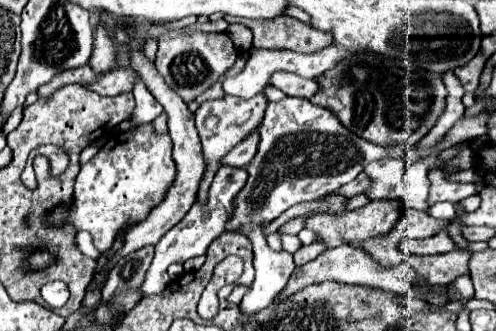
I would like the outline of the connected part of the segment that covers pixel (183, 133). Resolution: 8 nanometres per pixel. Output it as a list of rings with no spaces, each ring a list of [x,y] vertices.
[[[130,48],[130,66],[132,70],[140,76],[140,80],[148,86],[148,90],[154,94],[154,98],[164,106],[166,114],[168,114],[168,133],[174,144],[174,162],[178,168],[178,178],[172,184],[172,188],[168,190],[164,202],[160,206],[156,206],[156,210],[150,214],[150,218],[146,218],[144,222],[140,222],[140,226],[134,226],[132,230],[128,230],[128,234],[122,240],[122,246],[116,250],[116,254],[112,254],[112,258],[108,260],[108,264],[104,266],[104,274],[108,274],[110,268],[116,266],[116,262],[124,256],[128,256],[130,252],[136,252],[144,246],[156,246],[160,242],[160,238],[180,222],[180,218],[184,218],[184,214],[192,208],[192,204],[196,202],[196,194],[200,188],[200,180],[204,176],[206,170],[206,162],[204,162],[204,154],[202,154],[202,144],[194,126],[194,114],[188,110],[186,102],[164,82],[164,78],[158,74],[154,62],[144,54],[142,48]]]

